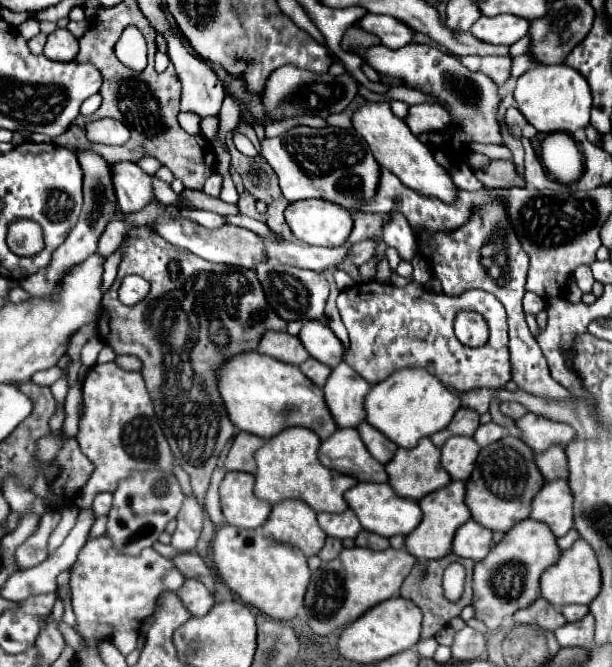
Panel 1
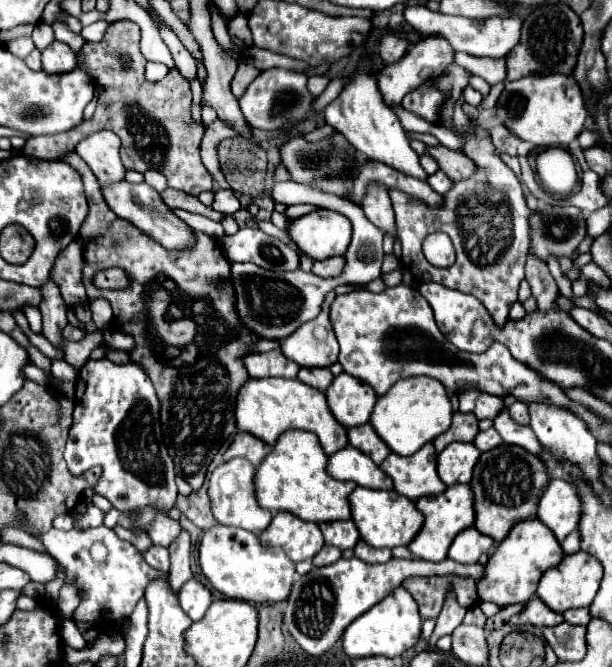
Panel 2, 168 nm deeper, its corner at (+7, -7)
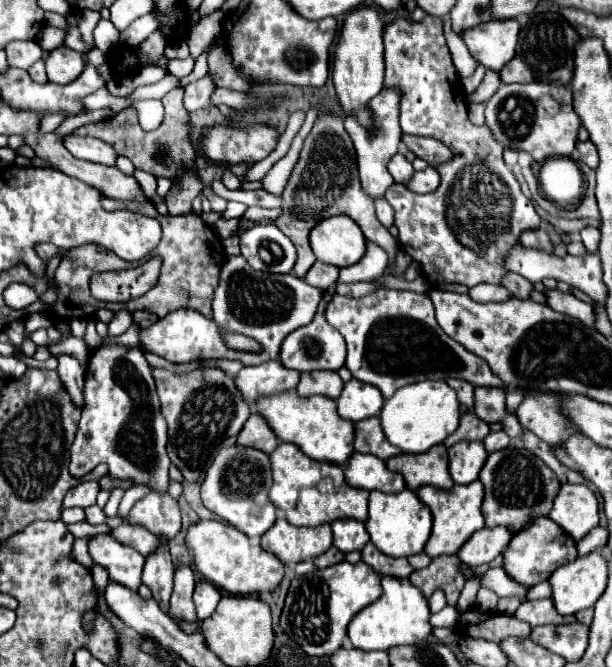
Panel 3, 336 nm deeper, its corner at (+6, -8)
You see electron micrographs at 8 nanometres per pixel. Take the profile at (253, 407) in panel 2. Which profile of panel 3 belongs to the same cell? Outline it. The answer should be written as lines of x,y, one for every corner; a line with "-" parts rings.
292,390
284,396
264,396
264,400
256,402
254,410
266,418
266,422
282,442
296,444
304,454
314,460
344,466
354,452
354,422
338,416
334,400
324,400
324,396
312,396
304,400
296,396
296,390

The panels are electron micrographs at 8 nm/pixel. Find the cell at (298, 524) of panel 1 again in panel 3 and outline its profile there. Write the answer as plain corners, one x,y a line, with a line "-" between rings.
280,516
274,526
262,536
262,548
270,550
280,562
296,564
302,560
312,560
332,546
330,524
316,528
298,528
288,524

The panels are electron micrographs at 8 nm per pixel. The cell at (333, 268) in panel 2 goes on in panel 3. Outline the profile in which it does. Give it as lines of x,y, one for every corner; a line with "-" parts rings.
316,262
316,264
308,270
308,274
306,274
304,280
306,280
308,284
320,288
320,290
326,290
326,288
330,288
330,286
336,284
338,272
340,272
340,270
338,270
338,268
332,268
330,264

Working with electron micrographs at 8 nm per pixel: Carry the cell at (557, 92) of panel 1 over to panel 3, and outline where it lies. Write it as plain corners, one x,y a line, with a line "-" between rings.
502,84
498,92
486,102
486,126
490,128
492,136
506,148
512,150
524,150
528,152
536,162
546,162
554,156
570,156
576,146
576,136
580,128
580,118
576,116
572,108
572,92
568,92
568,86
550,86
550,84

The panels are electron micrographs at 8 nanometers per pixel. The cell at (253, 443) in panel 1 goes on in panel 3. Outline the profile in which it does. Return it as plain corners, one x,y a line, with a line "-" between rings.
252,412
250,418
246,420
242,432
238,434
238,444
250,446
250,448
260,448
262,452
272,454
272,450
280,444
280,440
272,432
272,428
264,420
264,416
260,416
258,412

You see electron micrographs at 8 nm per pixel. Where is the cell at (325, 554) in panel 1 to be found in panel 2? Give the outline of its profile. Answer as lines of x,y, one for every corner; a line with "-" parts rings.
325,545
325,547
313,557
313,565
315,565
315,567
325,567
325,565
335,563
339,557
341,557
341,549
331,547
331,545

